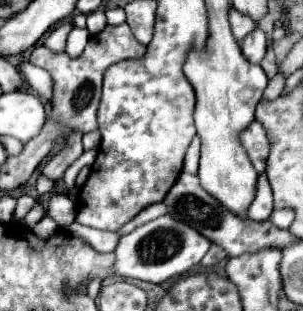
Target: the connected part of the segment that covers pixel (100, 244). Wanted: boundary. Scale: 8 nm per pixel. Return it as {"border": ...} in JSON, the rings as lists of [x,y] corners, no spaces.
{"border":[[[73,222],[71,226],[63,228],[65,232],[77,236],[77,238],[83,238],[85,242],[89,242],[97,252],[113,252],[117,248],[117,242],[119,242],[119,232],[103,232],[103,230],[95,230],[95,228],[87,228],[87,226],[81,226],[77,222]]]}

